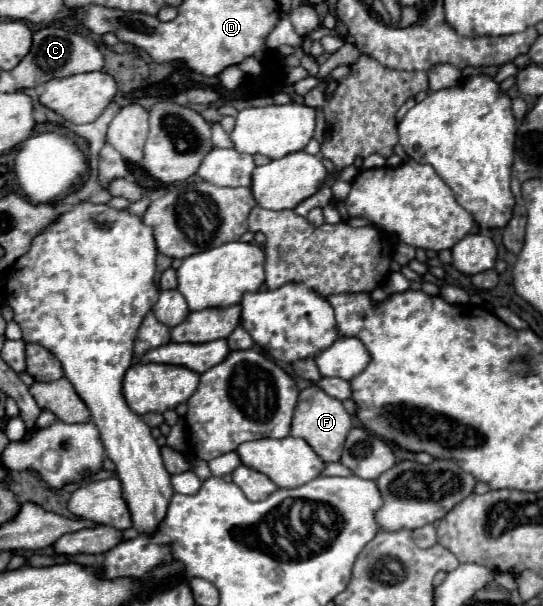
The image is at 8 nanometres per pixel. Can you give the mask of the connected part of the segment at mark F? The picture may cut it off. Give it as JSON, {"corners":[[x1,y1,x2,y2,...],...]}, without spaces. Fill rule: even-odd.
{"corners":[[312,384,310,388,302,390,298,396,298,404,294,410,294,420,292,420,292,436,304,438,312,450,324,460,324,462,338,462,342,456,342,448,344,448,344,440,352,428,354,420,352,416,344,410,342,402,328,396,326,392,320,392,320,388,316,388,316,384]]}

